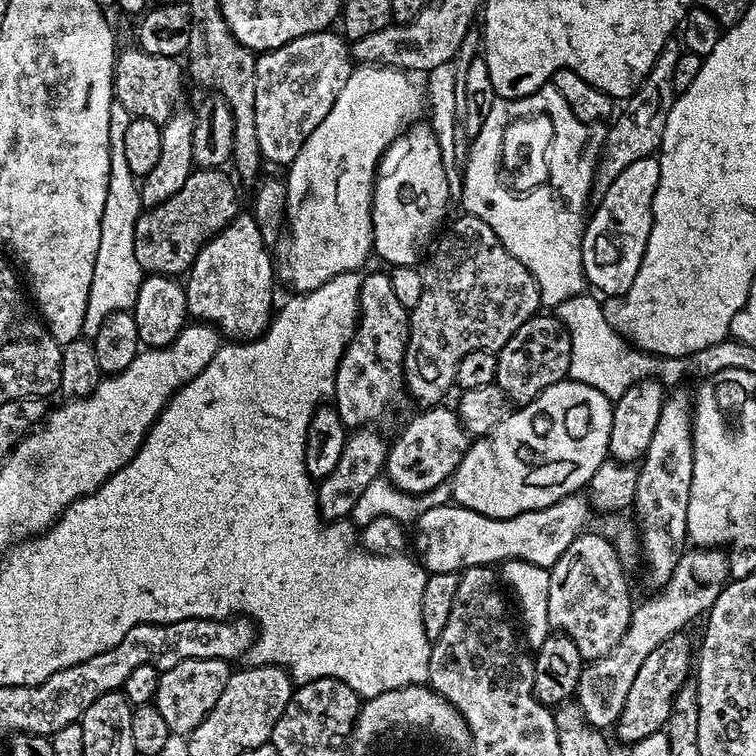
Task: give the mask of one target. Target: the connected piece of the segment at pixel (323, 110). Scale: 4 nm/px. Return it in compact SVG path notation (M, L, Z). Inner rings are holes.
M325 30L311 32L302 38L294 38L294 42L286 42L286 46L272 48L268 52L257 55L256 77L254 78L254 127L258 130L258 146L261 157L272 164L287 166L294 158L298 158L298 150L314 134L318 122L330 114L330 106L334 106L334 98L346 86L346 78L350 78L354 67L350 44L339 31Z

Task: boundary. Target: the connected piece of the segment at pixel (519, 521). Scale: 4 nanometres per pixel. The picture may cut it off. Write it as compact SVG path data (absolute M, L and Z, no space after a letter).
M573 494L545 508L530 510L514 518L490 518L478 510L464 508L455 502L439 504L426 510L414 521L416 552L424 571L458 572L474 566L503 565L505 560L525 560L534 566L551 570L560 554L574 539L572 524L584 525L590 513L587 495Z

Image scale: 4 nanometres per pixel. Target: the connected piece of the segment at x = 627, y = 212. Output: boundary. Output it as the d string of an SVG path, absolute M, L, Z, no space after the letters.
M643 156L630 162L630 166L626 166L626 170L622 170L622 174L618 174L618 178L614 178L610 190L606 190L606 198L602 198L602 202L595 205L587 217L584 225L584 239L580 242L584 280L592 283L597 289L592 288L597 293L602 292L600 294L605 297L624 296L626 290L630 290L630 286L634 286L634 278L638 278L638 266L642 266L642 258L646 254L646 242L650 238L652 203L658 186L659 173L660 162L656 156Z

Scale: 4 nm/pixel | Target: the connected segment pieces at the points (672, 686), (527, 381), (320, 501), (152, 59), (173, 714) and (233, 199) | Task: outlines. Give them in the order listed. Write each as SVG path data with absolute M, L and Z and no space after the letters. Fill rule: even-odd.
M679 632L654 646L646 662L642 662L638 674L634 674L634 682L626 694L626 706L622 706L622 714L614 725L614 733L624 746L631 746L655 732L665 731L674 698L681 686L689 683L694 668L694 644L686 637L684 632Z
M555 314L530 317L514 334L510 342L496 352L496 384L506 393L513 405L523 406L538 398L542 390L565 379L570 366L571 340L566 326Z
M372 426L357 428L347 433L342 446L342 458L338 458L338 466L330 472L326 479L319 481L316 489L316 505L320 508L321 517L325 521L347 520L351 517L354 506L358 506L358 498L362 498L366 486L370 482L381 479L388 462L389 441L383 440Z
M131 46L119 53L112 75L112 91L115 103L121 104L133 117L141 116L163 126L181 103L186 72L175 56L146 54L138 46ZM180 100L180 101L179 101Z
M190 658L178 662L178 666L161 671L154 703L162 718L166 718L166 726L170 726L173 734L187 734L200 725L202 718L214 710L214 702L222 698L229 675L229 661L218 658Z
M196 168L174 198L141 211L134 226L134 254L141 270L173 278L187 273L205 242L214 239L237 216L241 211L240 200L232 185L233 177L226 173L218 168Z

